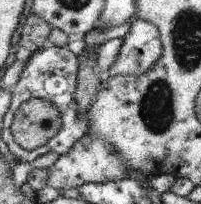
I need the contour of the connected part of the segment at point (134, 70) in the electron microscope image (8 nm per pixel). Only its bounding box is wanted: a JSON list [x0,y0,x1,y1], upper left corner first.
[108,19,164,81]

